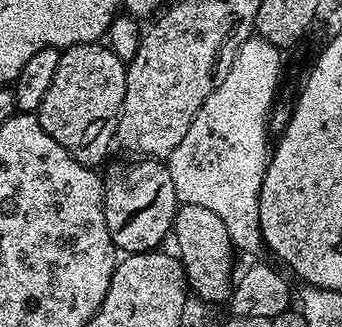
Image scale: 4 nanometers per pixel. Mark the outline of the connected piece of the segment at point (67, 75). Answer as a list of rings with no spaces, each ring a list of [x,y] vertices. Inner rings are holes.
[[[83,42],[67,47],[61,53],[54,80],[50,80],[50,88],[46,88],[38,117],[46,133],[54,136],[54,140],[58,140],[58,144],[78,160],[78,164],[89,168],[105,165],[104,157],[114,146],[116,125],[126,96],[127,75],[126,63],[118,60],[118,56],[100,42]]]

